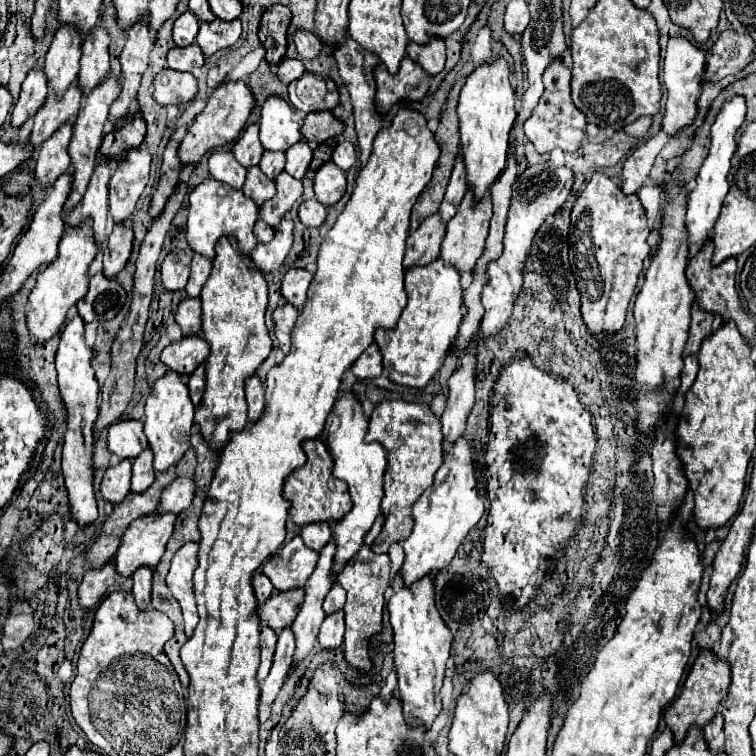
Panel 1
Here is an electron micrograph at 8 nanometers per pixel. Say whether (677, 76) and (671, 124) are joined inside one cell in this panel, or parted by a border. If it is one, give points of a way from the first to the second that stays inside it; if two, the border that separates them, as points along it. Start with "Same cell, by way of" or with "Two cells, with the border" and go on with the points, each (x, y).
Same cell, by way of (676, 100)

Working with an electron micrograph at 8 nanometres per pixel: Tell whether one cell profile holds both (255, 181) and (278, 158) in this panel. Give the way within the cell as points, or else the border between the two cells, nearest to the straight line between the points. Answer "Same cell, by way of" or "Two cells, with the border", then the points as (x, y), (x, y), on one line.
Two cells, with the border (259, 165), (260, 169), (262, 170), (262, 173), (264, 173), (264, 175), (266, 175), (266, 177), (269, 177), (271, 180), (274, 180)

